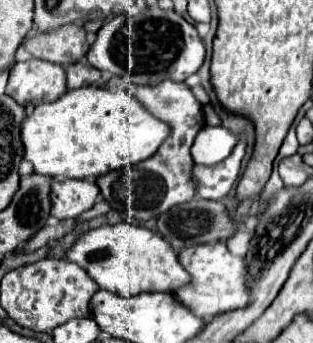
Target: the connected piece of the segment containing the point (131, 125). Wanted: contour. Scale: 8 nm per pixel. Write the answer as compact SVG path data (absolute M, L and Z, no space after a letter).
M80 87L66 91L60 99L52 103L40 103L32 115L22 121L22 143L24 159L34 165L36 173L50 177L72 177L72 179L96 179L108 171L136 165L158 151L158 147L168 139L172 127L154 117L134 95L126 89L104 89L104 87Z

